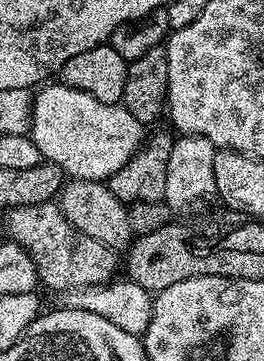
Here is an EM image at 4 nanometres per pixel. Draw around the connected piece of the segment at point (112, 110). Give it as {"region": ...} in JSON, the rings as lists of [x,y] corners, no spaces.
{"region":[[[63,83],[52,84],[45,84],[39,90],[41,93],[37,92],[32,98],[30,136],[38,147],[41,158],[49,165],[56,165],[69,178],[107,182],[108,177],[114,175],[114,171],[126,164],[144,144],[146,126],[134,119],[134,115],[130,115],[130,111],[126,111],[123,104],[107,105],[94,99],[94,95],[86,95],[86,91],[78,91]]]}

